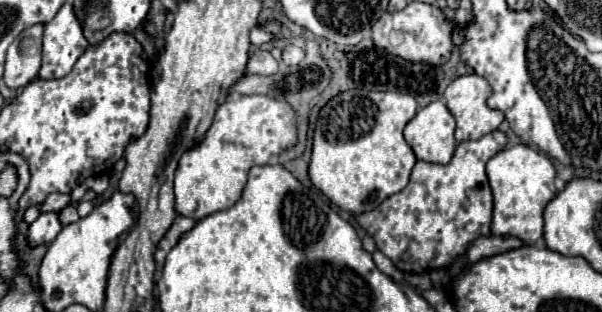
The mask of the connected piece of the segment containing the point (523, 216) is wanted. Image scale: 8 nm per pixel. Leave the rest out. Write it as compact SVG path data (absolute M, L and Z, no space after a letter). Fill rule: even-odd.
M514 144L500 150L486 164L486 176L490 176L490 188L494 196L494 220L492 234L494 236L516 236L526 244L536 244L542 238L542 212L544 206L554 198L554 164L548 156L540 154L528 144Z

